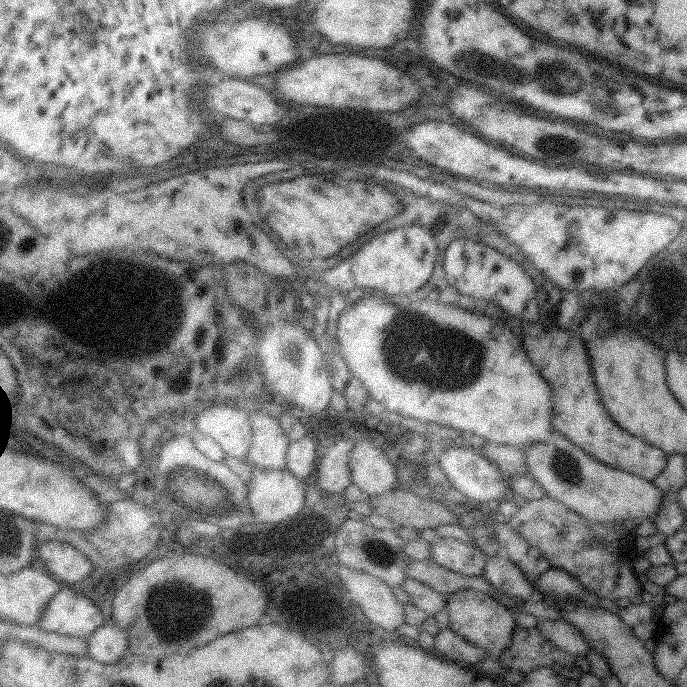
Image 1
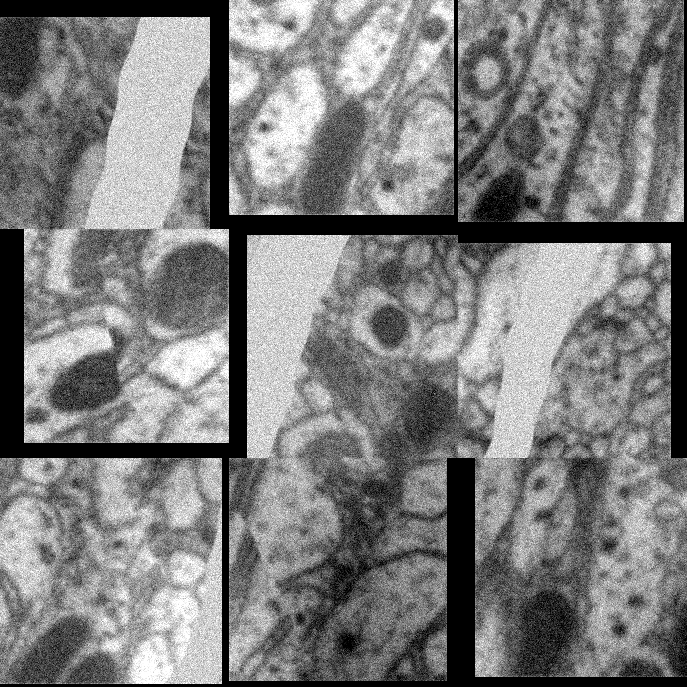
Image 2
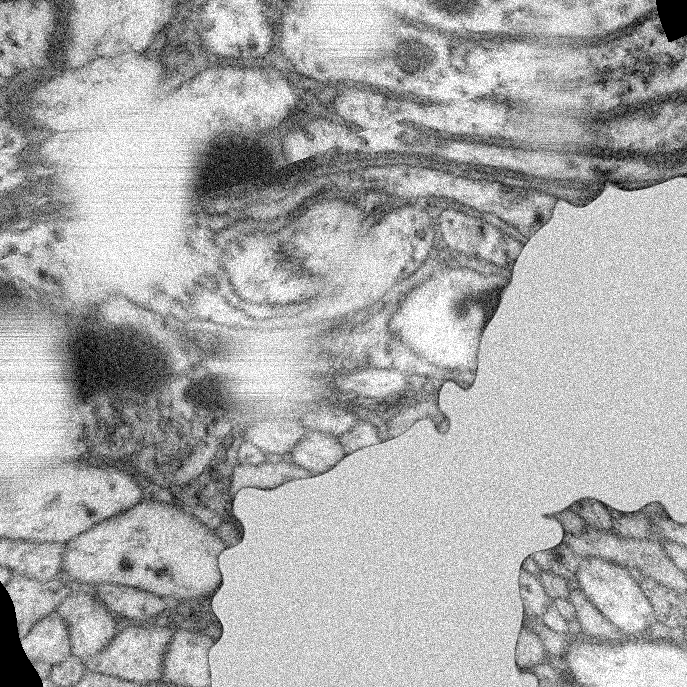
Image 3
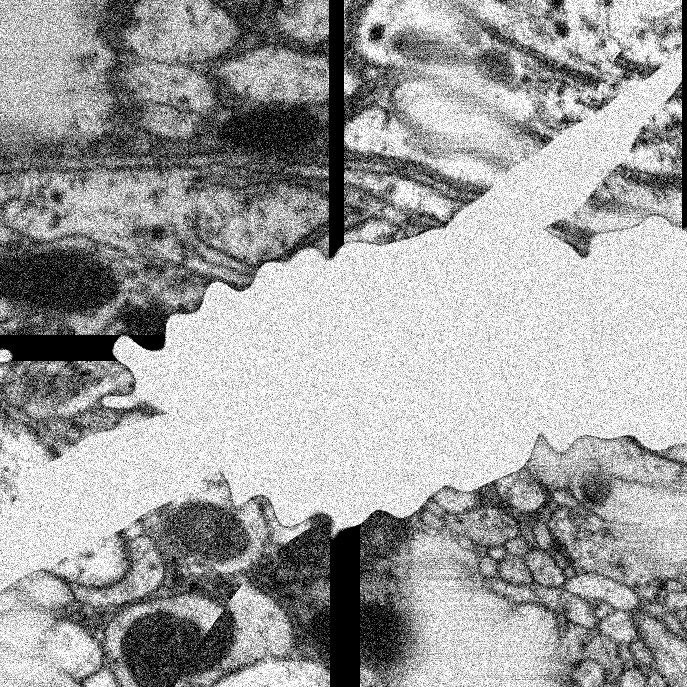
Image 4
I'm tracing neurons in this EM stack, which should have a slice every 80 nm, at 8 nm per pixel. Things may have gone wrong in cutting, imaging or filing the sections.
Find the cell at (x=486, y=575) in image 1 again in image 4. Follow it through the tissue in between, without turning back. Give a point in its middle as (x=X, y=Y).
(x=546, y=572)

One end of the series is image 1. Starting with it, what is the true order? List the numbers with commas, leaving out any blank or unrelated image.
1, 4, 3, 2

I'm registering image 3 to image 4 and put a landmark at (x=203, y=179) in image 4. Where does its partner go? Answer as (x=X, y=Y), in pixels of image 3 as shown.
(x=238, y=229)

